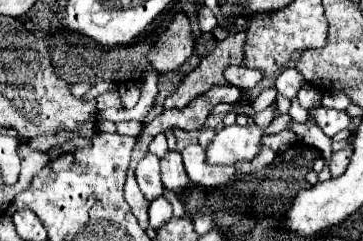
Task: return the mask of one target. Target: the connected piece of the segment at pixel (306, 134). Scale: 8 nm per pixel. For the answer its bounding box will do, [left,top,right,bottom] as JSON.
[291,119,332,166]

